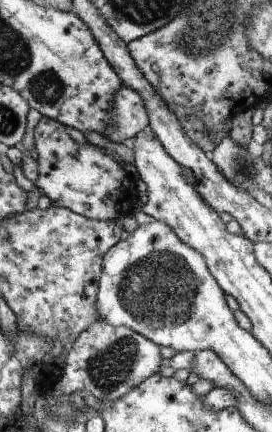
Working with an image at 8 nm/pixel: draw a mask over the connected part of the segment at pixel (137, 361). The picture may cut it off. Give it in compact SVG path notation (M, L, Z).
M97 322L82 332L72 350L62 356L64 373L57 384L56 396L65 398L77 391L87 391L104 404L116 403L156 373L163 360L160 349L133 329Z

